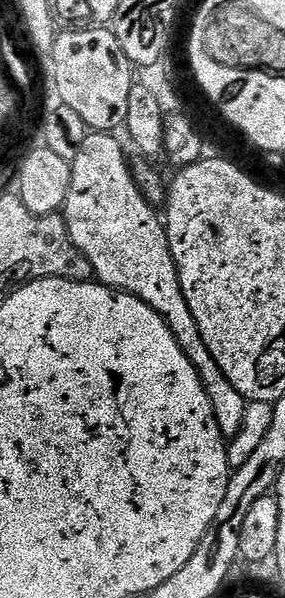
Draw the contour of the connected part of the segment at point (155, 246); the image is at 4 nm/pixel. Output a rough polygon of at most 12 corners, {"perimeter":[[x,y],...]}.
{"perimeter":[[109,132],[61,215],[94,279],[153,306],[229,442],[249,401],[209,354],[164,221]]}

